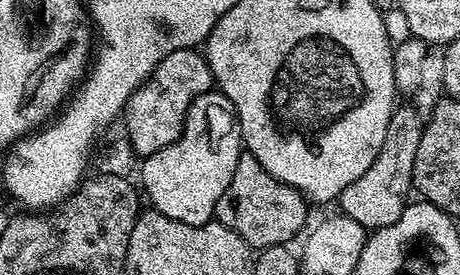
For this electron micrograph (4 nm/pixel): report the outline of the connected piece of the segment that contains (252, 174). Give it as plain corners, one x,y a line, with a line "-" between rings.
243,154
237,162
237,170
233,170
233,179
229,181
225,194
217,198
214,219
236,232
252,249
262,250
278,244
290,245
291,239
308,227
307,208
309,201
302,192
273,178
257,158

